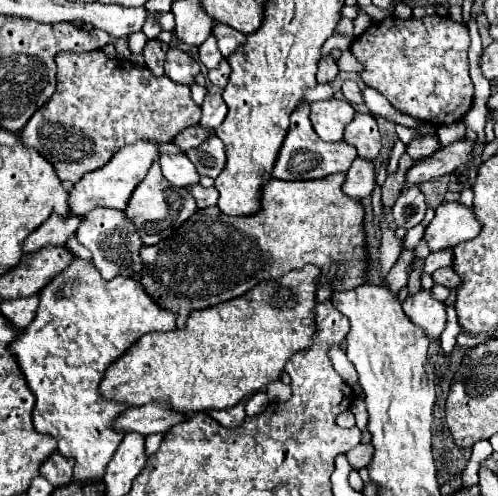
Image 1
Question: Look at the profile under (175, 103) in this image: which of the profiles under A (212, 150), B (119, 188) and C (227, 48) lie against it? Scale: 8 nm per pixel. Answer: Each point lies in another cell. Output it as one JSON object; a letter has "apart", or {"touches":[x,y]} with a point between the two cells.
{"A":"apart","B":{"touches":[113,156]},"C":"apart"}

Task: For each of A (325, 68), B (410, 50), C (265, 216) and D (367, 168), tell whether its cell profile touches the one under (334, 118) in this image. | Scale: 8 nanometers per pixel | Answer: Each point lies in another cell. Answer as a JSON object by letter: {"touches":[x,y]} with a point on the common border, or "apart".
{"A":"apart","B":"apart","C":"apart","D":"apart"}

